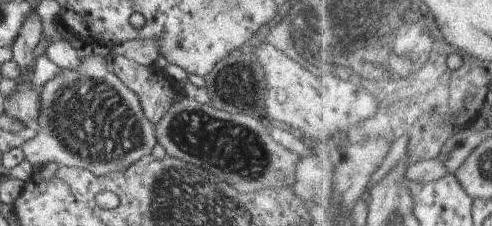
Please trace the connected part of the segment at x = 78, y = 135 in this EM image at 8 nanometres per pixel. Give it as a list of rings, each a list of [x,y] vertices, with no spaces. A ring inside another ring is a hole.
[[[93,53],[89,56],[84,56],[78,61],[78,64],[72,70],[60,69],[57,75],[54,75],[49,81],[46,81],[38,90],[39,95],[39,110],[34,120],[34,134],[33,137],[22,144],[21,149],[23,157],[28,164],[45,165],[46,163],[54,163],[65,167],[76,167],[79,169],[89,170],[94,176],[102,176],[110,173],[121,173],[126,170],[130,165],[146,155],[151,154],[152,147],[157,143],[157,138],[154,134],[154,126],[144,116],[141,111],[141,106],[138,97],[132,90],[130,90],[114,73],[110,66],[107,57],[100,57]]]

